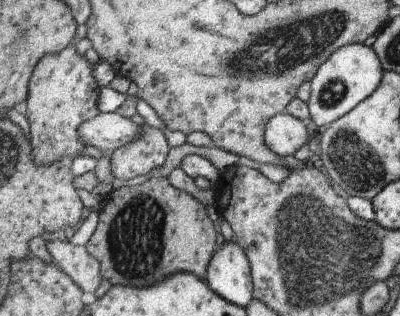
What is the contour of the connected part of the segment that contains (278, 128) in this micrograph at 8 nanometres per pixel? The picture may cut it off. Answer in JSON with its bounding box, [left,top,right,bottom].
[263,112,308,159]

